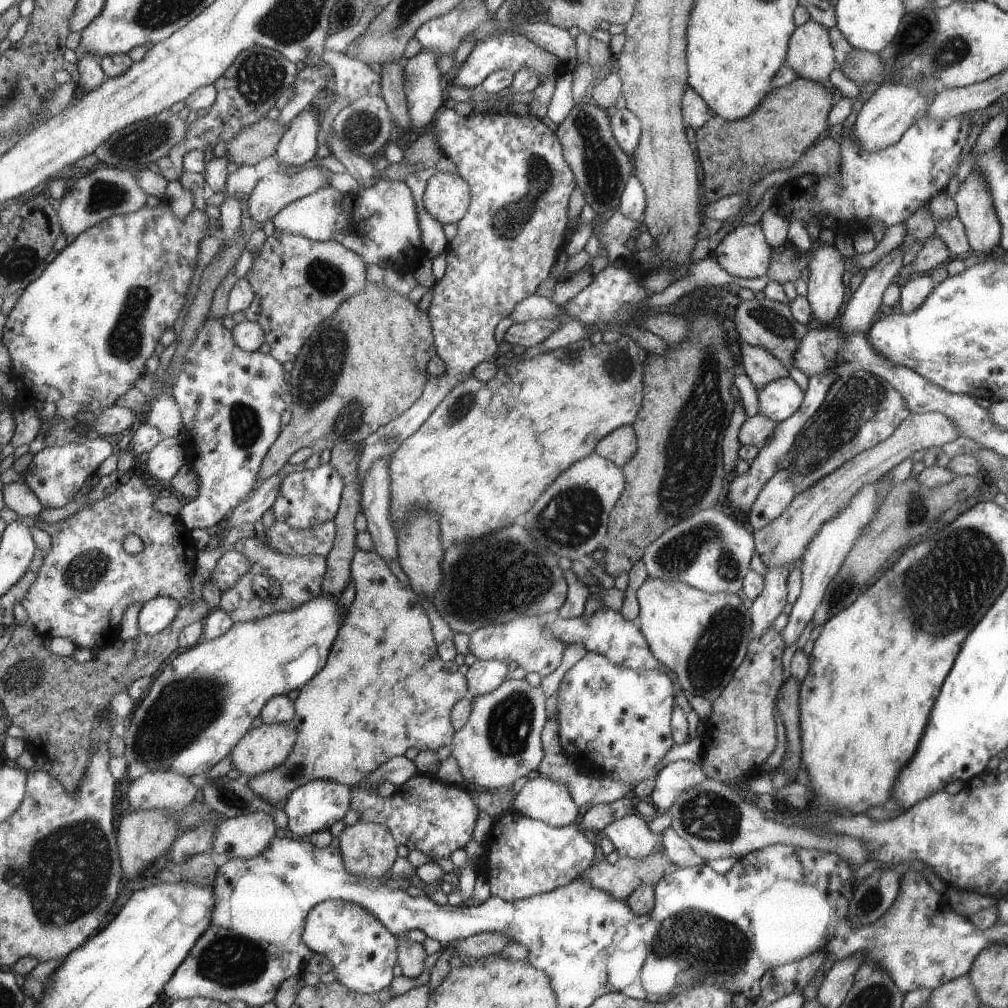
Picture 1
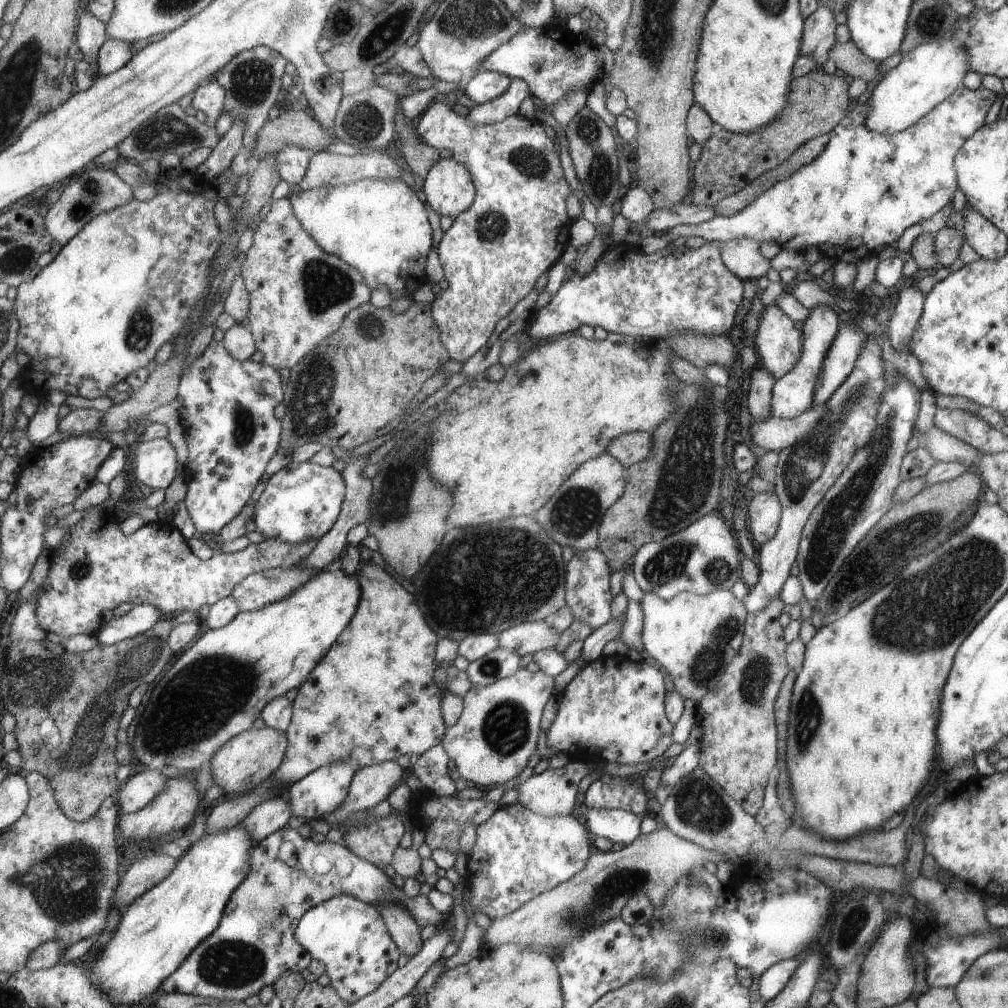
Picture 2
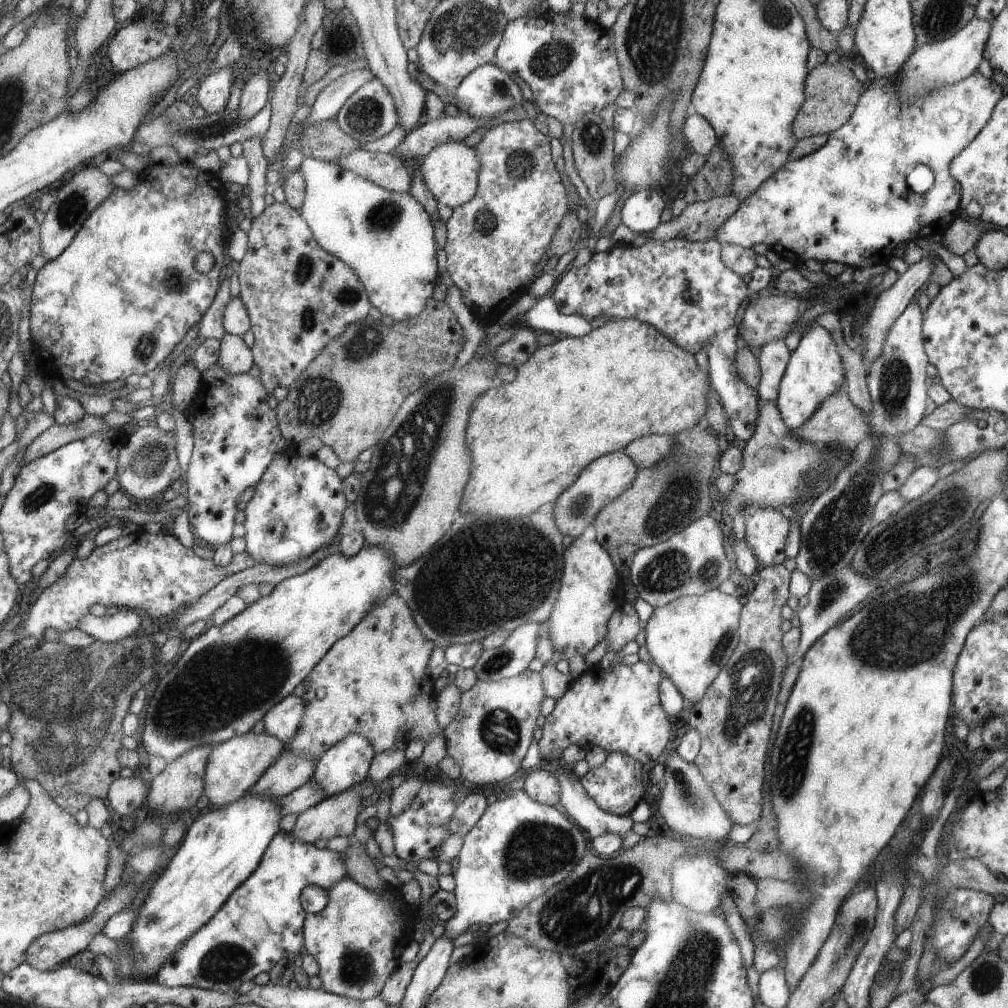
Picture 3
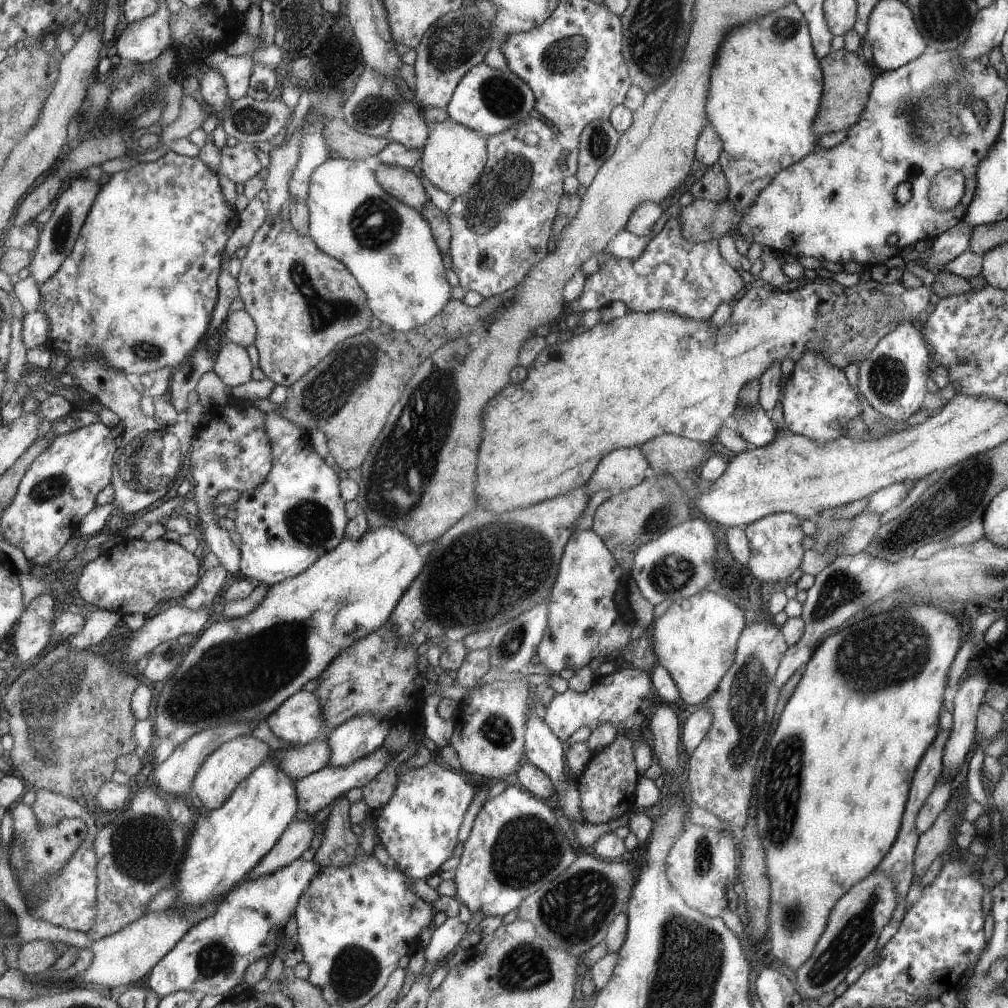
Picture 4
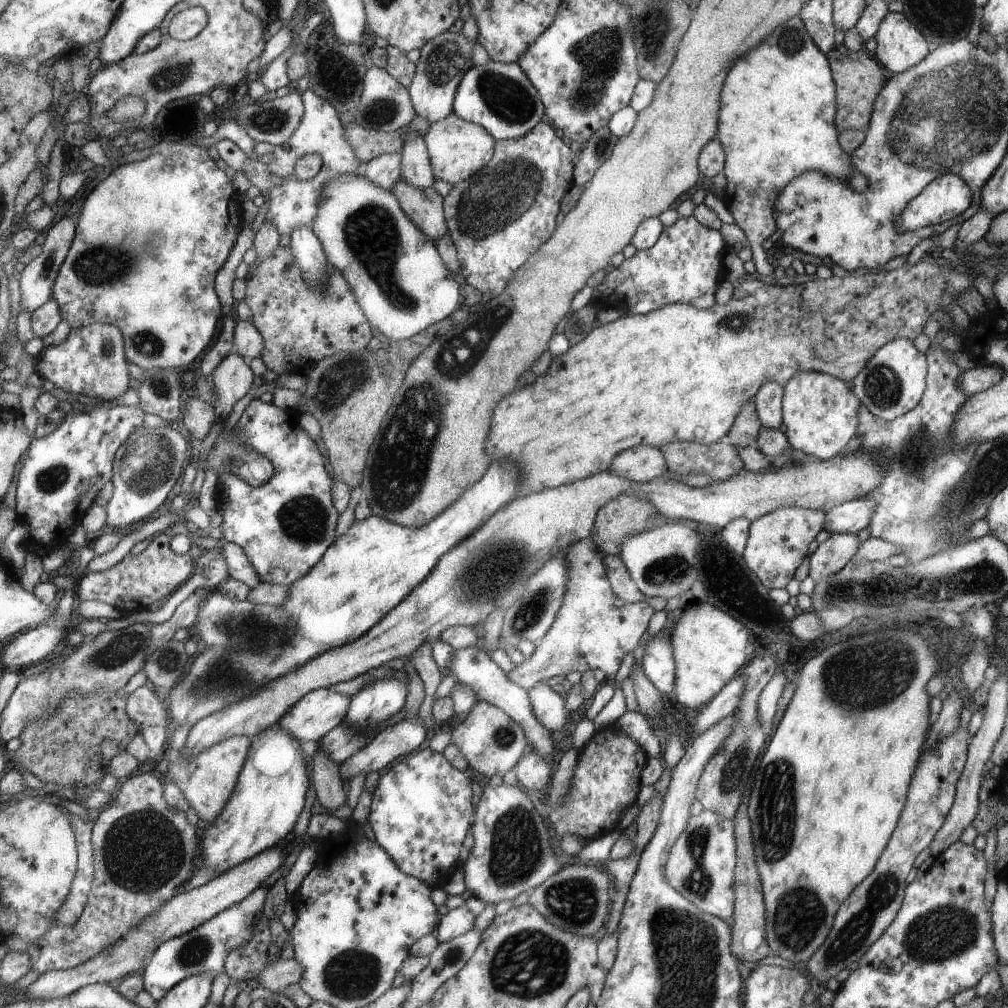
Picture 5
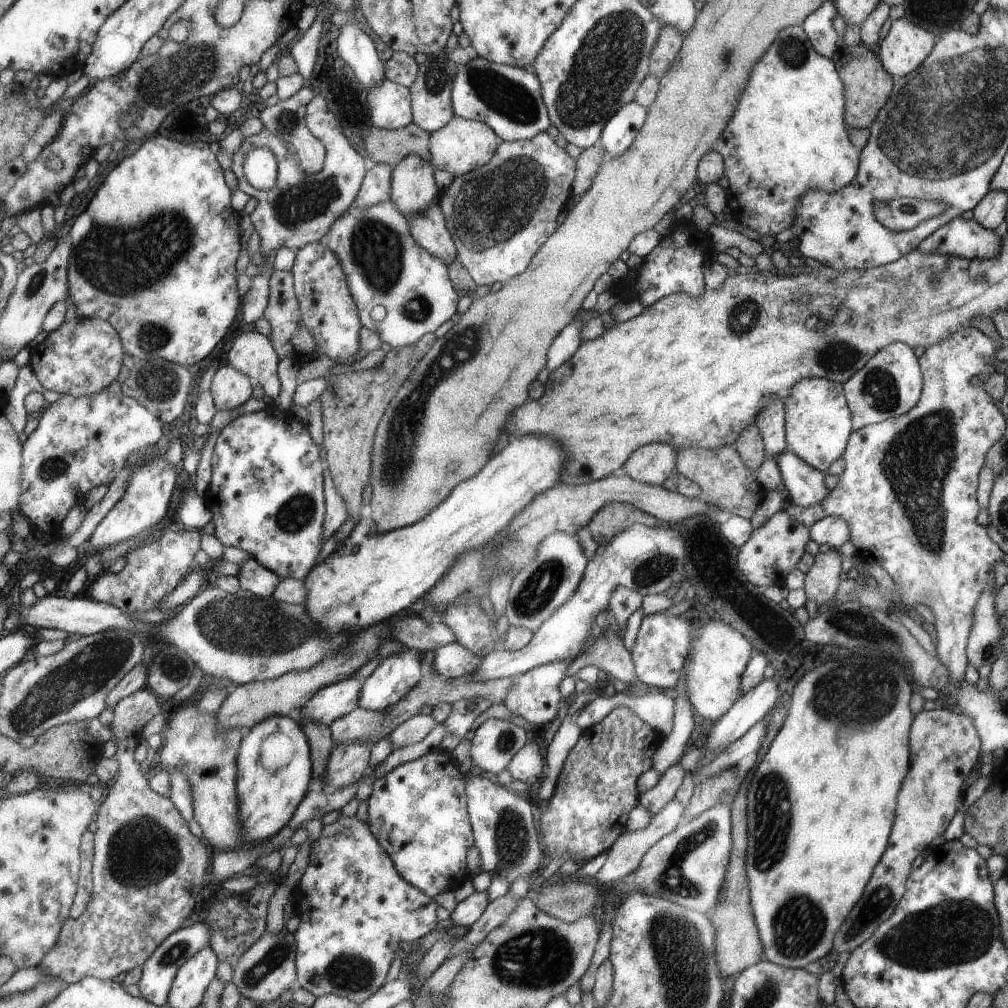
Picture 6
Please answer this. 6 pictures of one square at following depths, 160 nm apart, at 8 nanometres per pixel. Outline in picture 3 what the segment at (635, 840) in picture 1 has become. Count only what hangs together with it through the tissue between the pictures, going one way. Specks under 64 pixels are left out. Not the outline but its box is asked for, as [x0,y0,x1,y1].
[554,768,634,839]

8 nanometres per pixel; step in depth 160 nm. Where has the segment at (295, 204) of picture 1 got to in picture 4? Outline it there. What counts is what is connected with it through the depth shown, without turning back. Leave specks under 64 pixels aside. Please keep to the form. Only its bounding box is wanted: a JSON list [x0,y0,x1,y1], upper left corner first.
[304,156,451,332]

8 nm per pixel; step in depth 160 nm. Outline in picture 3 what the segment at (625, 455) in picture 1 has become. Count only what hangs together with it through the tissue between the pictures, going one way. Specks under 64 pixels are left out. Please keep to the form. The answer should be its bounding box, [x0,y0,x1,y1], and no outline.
[623,433,677,469]

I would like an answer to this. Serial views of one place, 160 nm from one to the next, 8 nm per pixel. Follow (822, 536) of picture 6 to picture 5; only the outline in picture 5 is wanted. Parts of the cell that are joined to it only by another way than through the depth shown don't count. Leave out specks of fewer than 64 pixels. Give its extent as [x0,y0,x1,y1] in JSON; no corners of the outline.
[823,497,876,533]

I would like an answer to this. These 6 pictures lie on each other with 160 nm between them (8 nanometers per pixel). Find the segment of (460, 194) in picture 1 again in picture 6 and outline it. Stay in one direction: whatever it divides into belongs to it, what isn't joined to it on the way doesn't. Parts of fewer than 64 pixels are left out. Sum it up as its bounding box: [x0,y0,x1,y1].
[428,116,501,177]

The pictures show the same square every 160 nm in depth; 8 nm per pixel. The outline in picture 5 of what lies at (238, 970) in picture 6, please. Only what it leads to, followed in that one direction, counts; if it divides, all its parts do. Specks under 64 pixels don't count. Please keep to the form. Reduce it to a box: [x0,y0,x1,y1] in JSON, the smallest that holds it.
[251,957,303,993]

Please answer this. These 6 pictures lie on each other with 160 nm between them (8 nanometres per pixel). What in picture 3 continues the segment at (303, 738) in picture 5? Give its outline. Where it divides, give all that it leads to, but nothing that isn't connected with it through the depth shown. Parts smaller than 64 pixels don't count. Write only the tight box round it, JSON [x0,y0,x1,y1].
[261,693,304,744]

